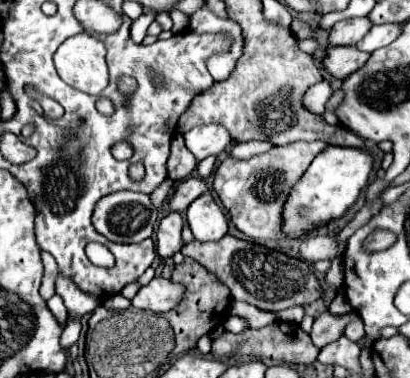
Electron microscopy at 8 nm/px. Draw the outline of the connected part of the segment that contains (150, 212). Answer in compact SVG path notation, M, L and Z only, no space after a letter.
M132 190L112 192L104 198L100 198L92 212L94 228L102 236L106 236L110 242L122 242L122 244L142 242L142 240L150 238L156 228L156 222L158 222L158 210L150 202L150 196L142 194L142 192L132 192Z

